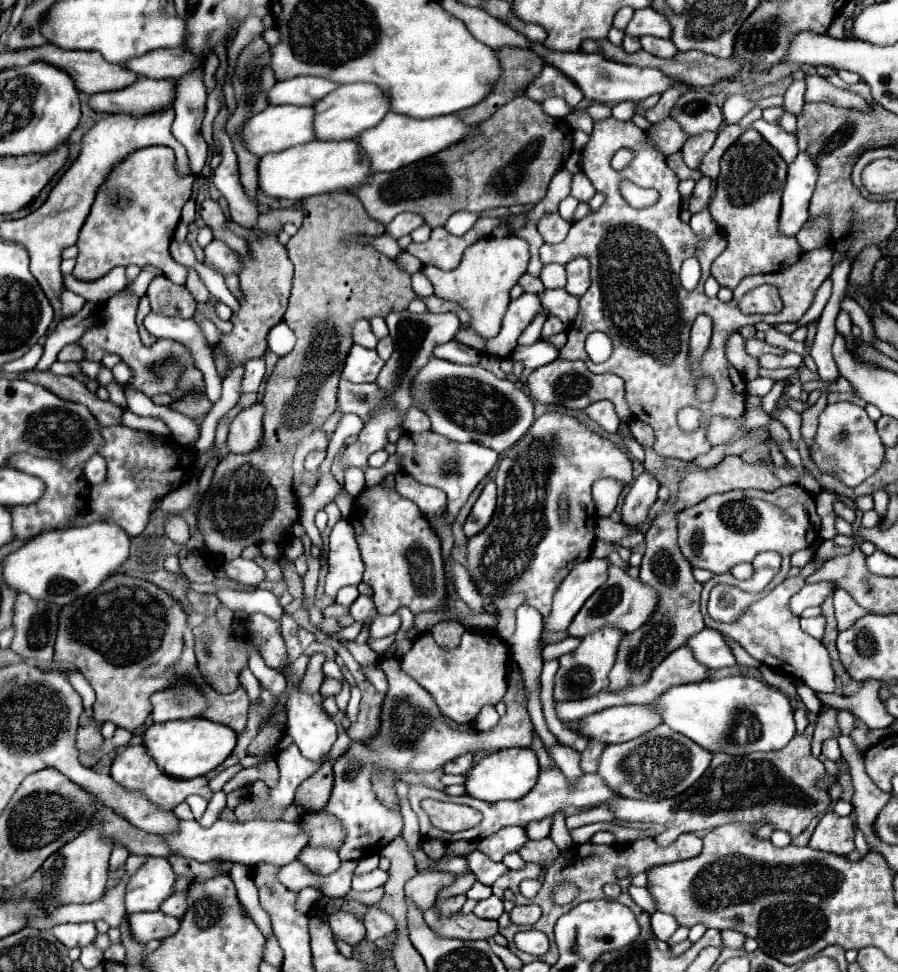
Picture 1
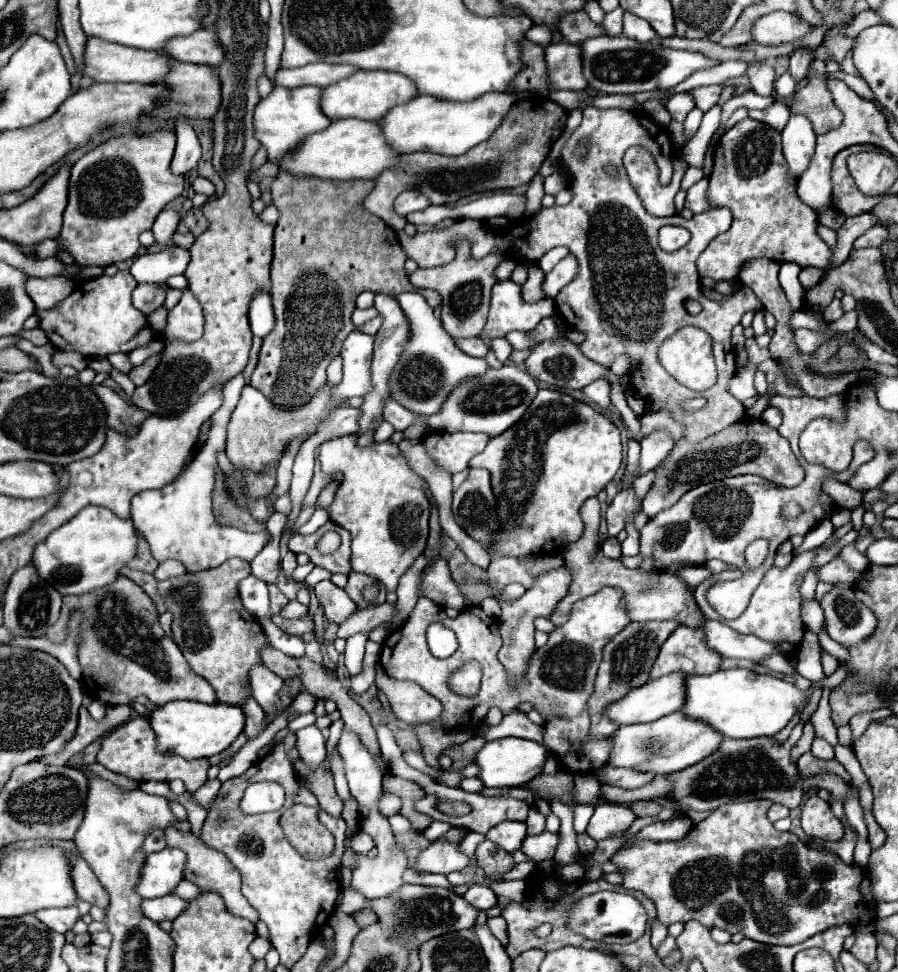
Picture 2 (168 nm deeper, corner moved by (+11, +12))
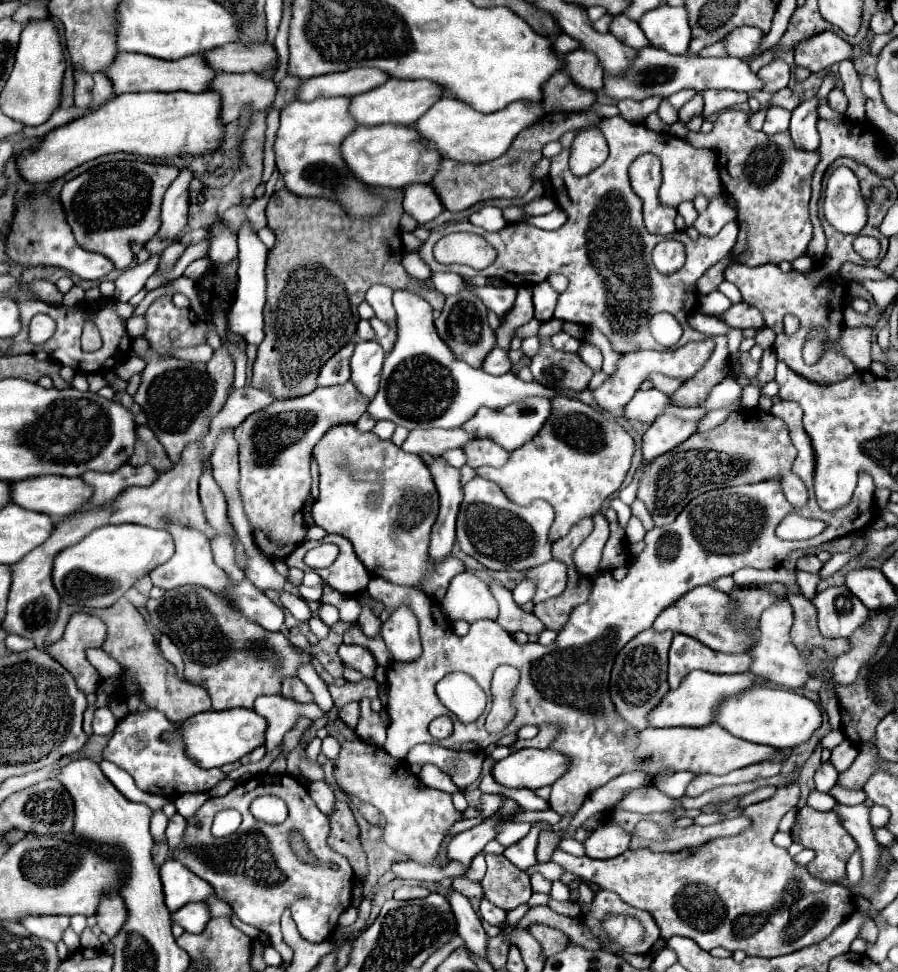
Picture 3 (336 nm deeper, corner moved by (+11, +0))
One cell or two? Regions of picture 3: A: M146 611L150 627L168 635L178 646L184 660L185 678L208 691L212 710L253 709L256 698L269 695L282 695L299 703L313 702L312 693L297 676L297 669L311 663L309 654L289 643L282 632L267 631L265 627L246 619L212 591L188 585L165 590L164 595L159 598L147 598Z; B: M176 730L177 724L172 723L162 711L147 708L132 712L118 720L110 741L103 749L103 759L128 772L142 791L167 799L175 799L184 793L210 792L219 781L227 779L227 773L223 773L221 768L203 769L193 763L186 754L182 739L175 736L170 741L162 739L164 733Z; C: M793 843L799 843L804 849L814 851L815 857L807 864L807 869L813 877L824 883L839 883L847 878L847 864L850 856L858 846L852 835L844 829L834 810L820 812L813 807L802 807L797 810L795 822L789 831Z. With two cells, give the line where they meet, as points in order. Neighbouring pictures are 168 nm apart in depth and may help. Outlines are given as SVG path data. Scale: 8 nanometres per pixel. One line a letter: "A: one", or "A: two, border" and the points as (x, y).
A: two, border (296, 676), (287, 677), (280, 683), (281, 694)
B: one
C: one

